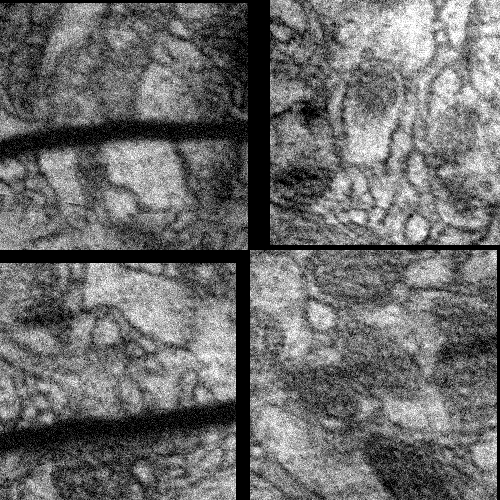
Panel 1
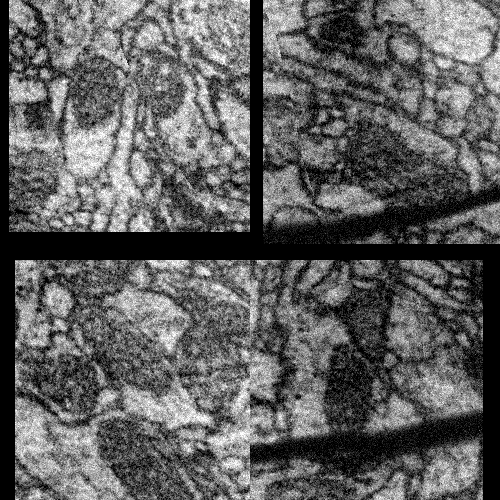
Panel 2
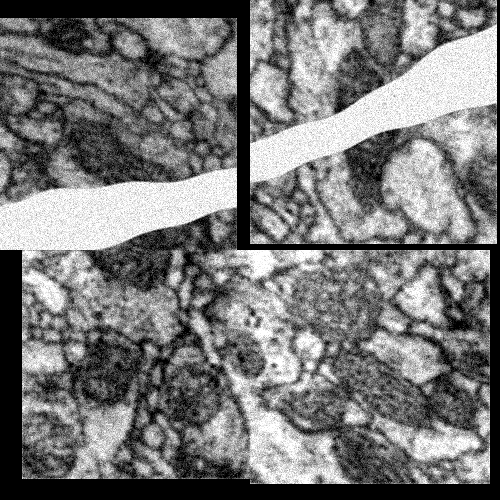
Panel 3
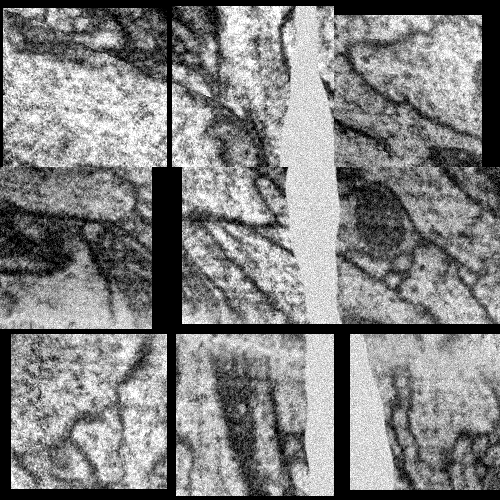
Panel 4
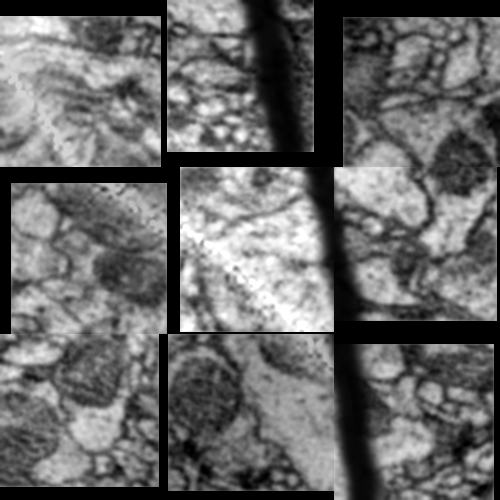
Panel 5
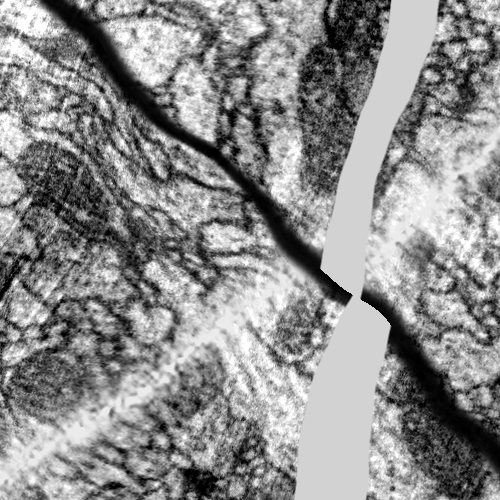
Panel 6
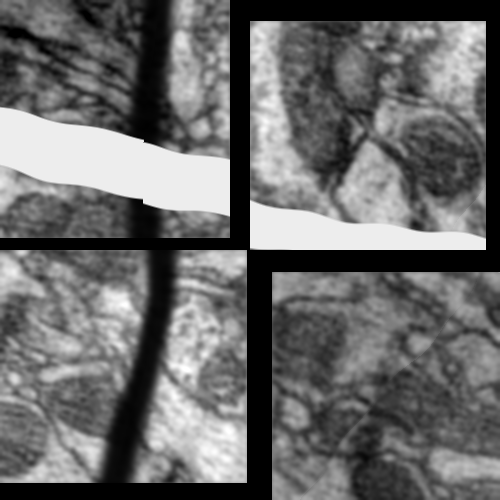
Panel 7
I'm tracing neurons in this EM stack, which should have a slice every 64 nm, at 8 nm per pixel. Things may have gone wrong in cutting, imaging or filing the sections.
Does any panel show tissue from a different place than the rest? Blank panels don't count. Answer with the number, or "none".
4

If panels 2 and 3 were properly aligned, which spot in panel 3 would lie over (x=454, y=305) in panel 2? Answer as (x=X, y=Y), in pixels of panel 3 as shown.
(x=463, y=7)

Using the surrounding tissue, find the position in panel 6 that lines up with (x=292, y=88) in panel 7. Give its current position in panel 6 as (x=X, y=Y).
(x=308, y=106)

